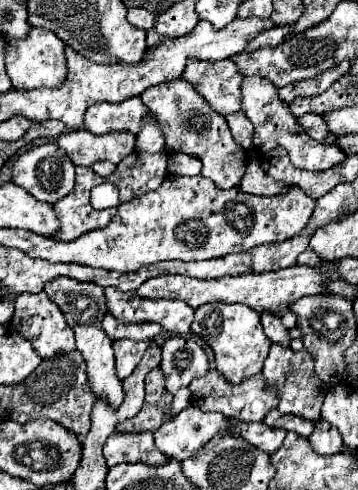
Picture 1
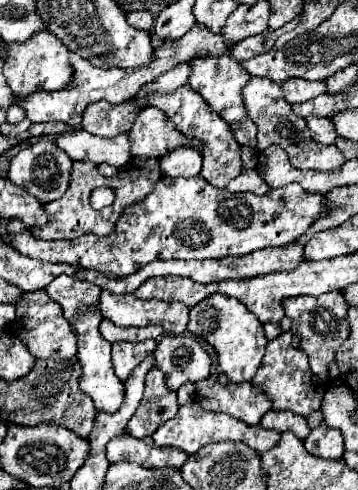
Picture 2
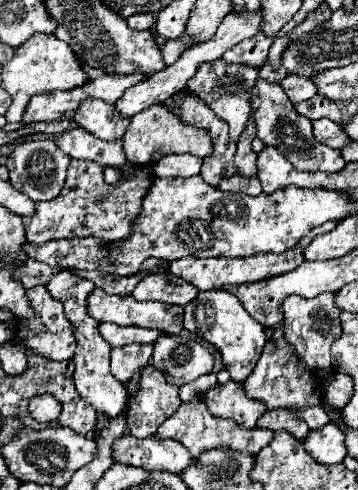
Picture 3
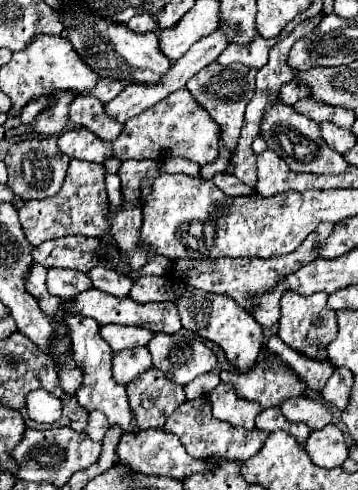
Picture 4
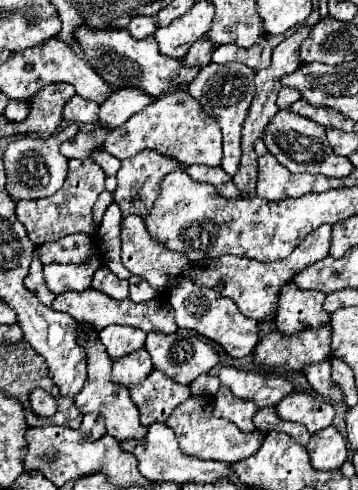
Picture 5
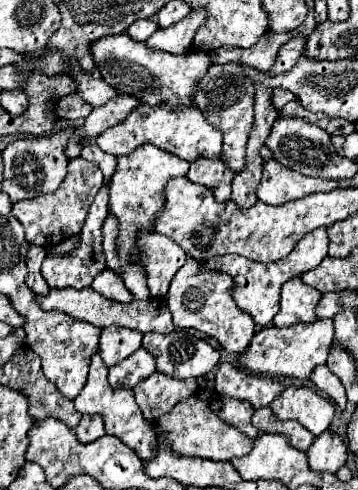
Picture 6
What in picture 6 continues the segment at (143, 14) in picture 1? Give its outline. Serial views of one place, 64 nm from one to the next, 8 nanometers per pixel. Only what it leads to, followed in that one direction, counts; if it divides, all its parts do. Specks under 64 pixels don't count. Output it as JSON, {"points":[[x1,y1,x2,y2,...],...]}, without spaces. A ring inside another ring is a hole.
{"points":[[140,18,140,20,136,20,136,22,128,28,128,36,134,38,134,40,138,40,138,42,144,42,144,40,148,40,148,38,152,36,152,32,156,32,156,28,158,28,158,24,156,24,154,20,150,20,150,18]]}

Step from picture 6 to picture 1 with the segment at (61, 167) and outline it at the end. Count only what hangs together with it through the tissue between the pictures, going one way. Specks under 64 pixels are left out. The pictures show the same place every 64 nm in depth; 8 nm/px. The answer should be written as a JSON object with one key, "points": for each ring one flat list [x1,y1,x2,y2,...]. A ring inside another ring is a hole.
{"points":[[52,142,42,144,42,146,36,146,30,152,22,154,16,160,12,172,14,172,14,184,22,186,36,200,52,202,52,204,58,202,58,200,62,200,64,196,68,196,72,192,74,178,76,178,72,160,68,160,68,156,64,156,62,148,58,148,58,144,52,144]]}

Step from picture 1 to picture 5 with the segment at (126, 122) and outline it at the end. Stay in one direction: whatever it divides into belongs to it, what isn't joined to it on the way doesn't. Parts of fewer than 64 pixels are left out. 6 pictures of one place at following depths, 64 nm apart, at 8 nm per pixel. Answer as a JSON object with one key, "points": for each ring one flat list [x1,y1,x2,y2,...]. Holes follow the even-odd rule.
{"points":[[72,98,64,106,64,120,82,122,82,124,96,124,98,120,98,102,86,102,84,98]]}

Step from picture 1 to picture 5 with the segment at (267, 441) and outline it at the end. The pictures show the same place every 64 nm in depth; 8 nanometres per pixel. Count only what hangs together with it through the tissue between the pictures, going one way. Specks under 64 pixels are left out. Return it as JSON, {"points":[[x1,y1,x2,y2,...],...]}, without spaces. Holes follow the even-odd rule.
{"points":[[198,396,198,398,188,398,176,410,170,414,166,420,166,426,176,432,176,438,180,442,180,448,188,456,196,456,202,460,222,460,226,464,234,464,238,460,244,460,258,452,262,440,266,434,262,432,242,432,238,430,232,422,216,418,212,414,212,396]]}

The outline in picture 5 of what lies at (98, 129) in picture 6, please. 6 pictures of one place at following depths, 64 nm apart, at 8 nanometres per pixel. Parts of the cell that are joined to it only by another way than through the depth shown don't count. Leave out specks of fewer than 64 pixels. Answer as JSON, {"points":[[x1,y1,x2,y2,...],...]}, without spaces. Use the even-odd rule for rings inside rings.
{"points":[[122,88,116,90,104,104,100,104,98,120,106,128,118,128,124,124,130,116,144,110,148,104,152,104,156,98,148,96,144,90,138,88]]}

